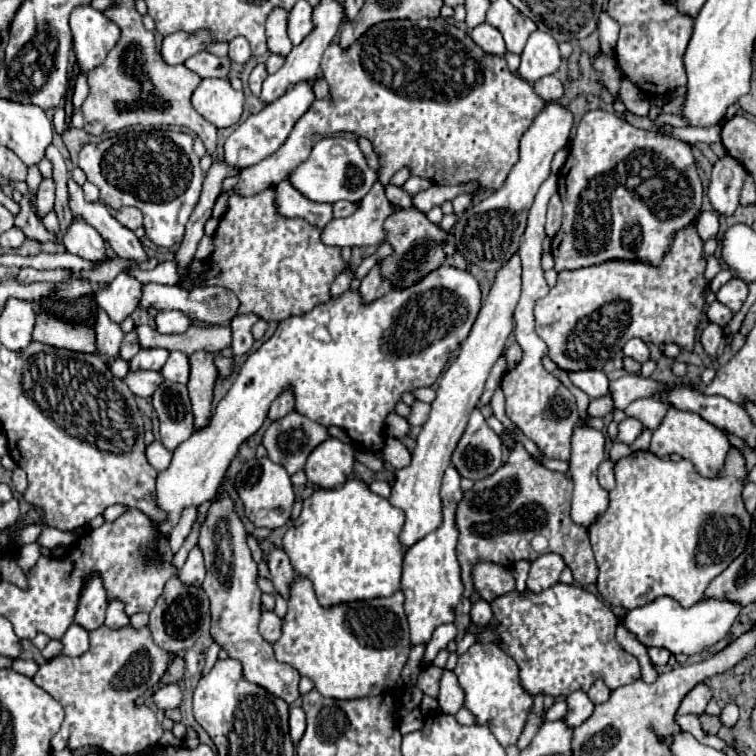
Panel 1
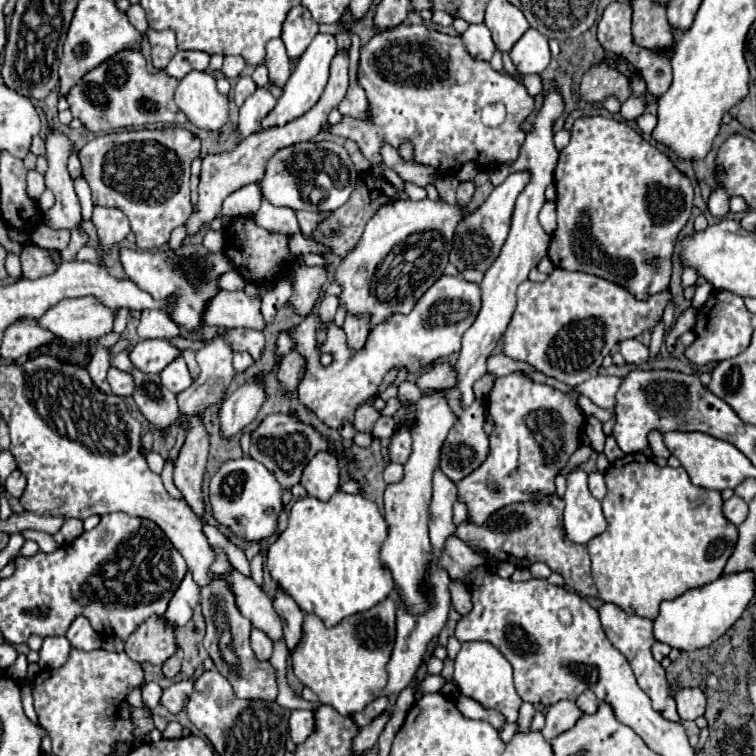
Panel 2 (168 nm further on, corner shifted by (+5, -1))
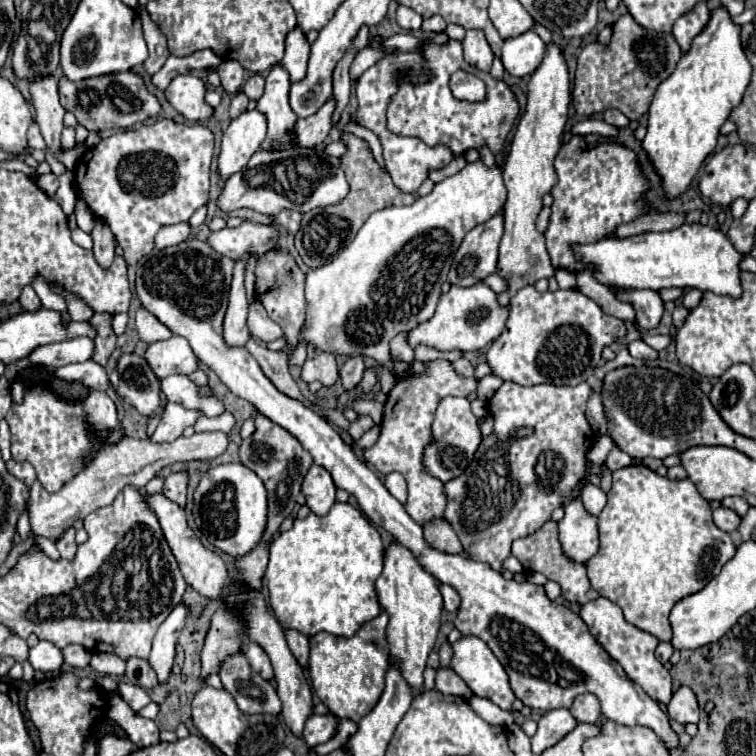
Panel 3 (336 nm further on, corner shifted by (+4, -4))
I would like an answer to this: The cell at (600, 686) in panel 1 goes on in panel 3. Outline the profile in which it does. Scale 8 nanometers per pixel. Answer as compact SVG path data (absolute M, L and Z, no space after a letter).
M581 694L577 696L577 700L571 706L571 714L575 716L577 722L589 722L595 724L601 720L601 708L599 708L599 700L593 694Z

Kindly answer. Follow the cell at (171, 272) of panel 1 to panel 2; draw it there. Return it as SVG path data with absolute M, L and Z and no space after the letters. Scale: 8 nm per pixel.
M230 271L230 273L224 273L224 275L220 277L218 285L220 285L222 289L226 289L226 291L240 291L240 289L244 289L246 281L244 281L244 277L240 277L238 271Z

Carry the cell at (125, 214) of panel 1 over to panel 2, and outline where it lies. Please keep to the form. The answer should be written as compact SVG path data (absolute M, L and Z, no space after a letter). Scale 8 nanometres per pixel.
M94 207L92 223L98 231L98 241L102 251L110 251L114 245L122 243L126 235L130 233L130 225L126 215L120 209L110 209L110 207Z

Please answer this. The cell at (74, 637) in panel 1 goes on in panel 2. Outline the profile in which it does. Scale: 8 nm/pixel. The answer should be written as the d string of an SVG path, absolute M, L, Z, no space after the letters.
M46 637L38 655L38 665L40 669L56 669L60 665L64 665L64 661L68 659L70 653L70 643L66 637Z

